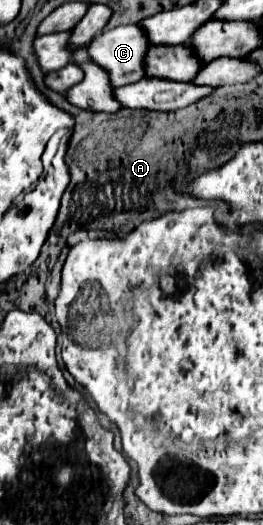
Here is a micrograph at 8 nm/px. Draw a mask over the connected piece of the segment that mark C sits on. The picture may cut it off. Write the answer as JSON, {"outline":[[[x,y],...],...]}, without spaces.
{"outline":[[[124,25],[124,27],[112,29],[112,31],[104,31],[86,45],[90,59],[98,67],[108,71],[112,87],[130,85],[144,77],[144,53],[148,51],[148,47],[150,47],[150,43],[146,39],[146,33],[138,25]]]}

